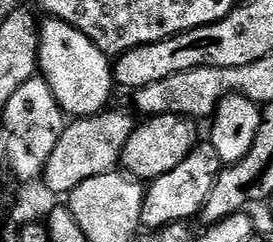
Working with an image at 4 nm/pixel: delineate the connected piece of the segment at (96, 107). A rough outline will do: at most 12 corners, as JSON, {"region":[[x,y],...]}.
{"region":[[43,19],[38,67],[70,118],[107,111],[111,61],[68,22]]}

